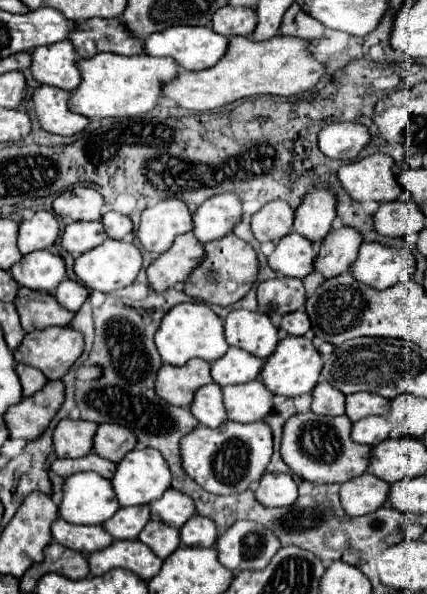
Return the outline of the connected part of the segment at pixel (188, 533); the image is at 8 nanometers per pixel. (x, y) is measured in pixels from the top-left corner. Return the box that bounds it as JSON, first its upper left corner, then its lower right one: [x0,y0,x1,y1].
[179,516,217,548]

